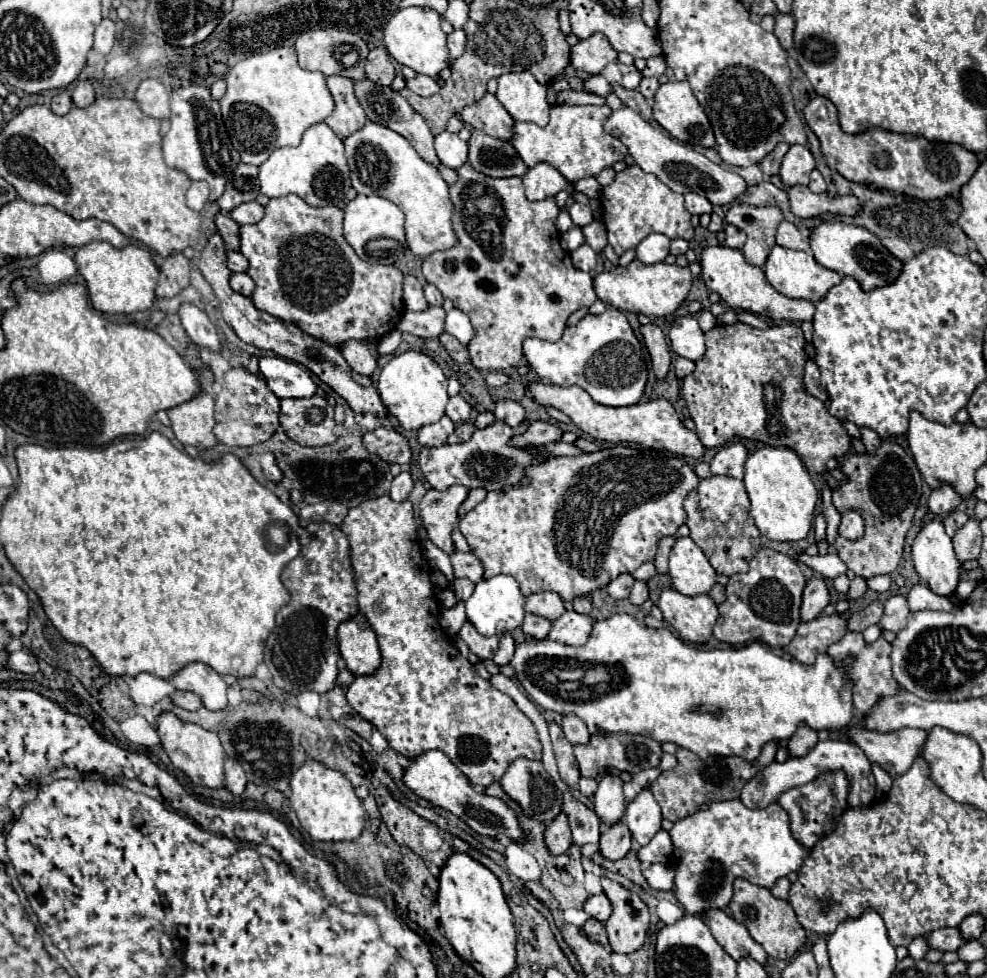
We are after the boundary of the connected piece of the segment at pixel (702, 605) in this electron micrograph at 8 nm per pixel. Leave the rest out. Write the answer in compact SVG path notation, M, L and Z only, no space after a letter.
M663 589L657 605L663 611L663 619L689 643L707 643L719 617L717 605L709 595L689 597L675 589Z

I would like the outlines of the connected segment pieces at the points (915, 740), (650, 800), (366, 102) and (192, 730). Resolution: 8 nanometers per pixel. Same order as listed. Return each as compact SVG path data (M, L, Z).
M851 725L847 739L863 749L871 763L883 767L893 779L907 773L913 759L921 755L927 731L923 729L899 729L891 733L871 731L863 725Z
M643 789L633 801L629 801L623 819L637 845L647 845L661 829L661 809L653 793Z
M355 79L353 83L355 83L355 97L359 99L361 107L365 109L365 115L369 117L369 121L379 123L379 125L385 125L385 127L397 131L399 135L403 135L403 137L417 149L417 153L419 153L425 161L437 165L437 169L441 171L441 177L443 177L449 185L453 185L453 181L457 181L457 173L455 173L453 169L447 169L445 165L439 163L439 159L437 159L437 155L435 155L435 149L433 149L433 135L431 135L427 123L423 121L423 117L407 103L407 99L403 99L403 97L401 97L397 91L393 91L391 87L381 87L381 85L373 83L371 79Z
M163 711L157 721L157 733L161 737L161 745L165 753L169 755L171 763L181 769L185 775L191 777L193 783L205 785L205 787L223 787L223 763L225 763L225 751L221 747L219 737L213 731L207 731L195 723L181 721L175 713Z

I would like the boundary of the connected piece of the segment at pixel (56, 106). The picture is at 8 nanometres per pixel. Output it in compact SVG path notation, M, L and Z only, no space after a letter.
M61 89L61 91L57 91L53 95L53 101L51 101L51 111L53 113L65 115L65 113L69 113L71 107L73 107L73 99L71 99L71 95L65 89Z

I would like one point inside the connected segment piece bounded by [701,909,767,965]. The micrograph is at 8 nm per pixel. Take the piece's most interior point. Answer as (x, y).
(732, 936)

